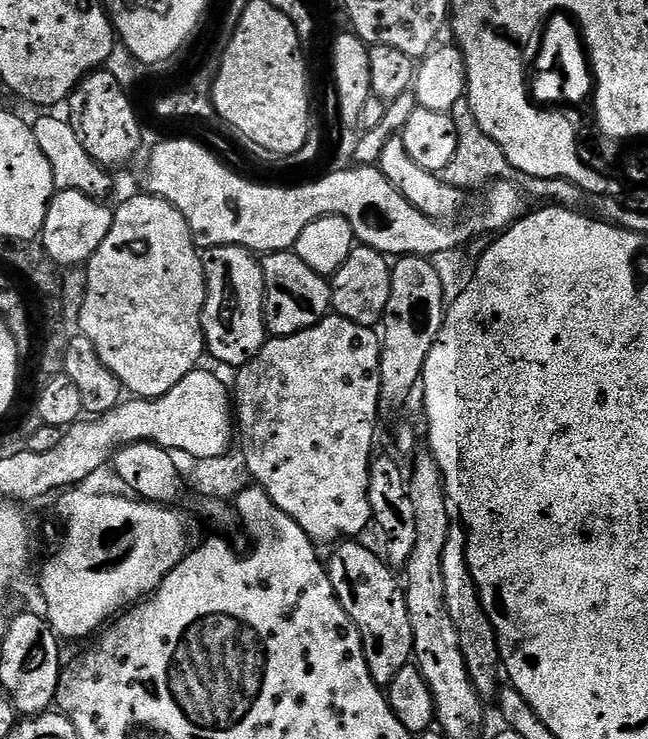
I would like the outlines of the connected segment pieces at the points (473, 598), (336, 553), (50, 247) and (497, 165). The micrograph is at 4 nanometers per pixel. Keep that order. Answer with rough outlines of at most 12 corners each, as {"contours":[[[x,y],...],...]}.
{"contours":[[[453,523],[442,550],[446,610],[481,698],[502,684],[500,647]],[[360,542],[326,560],[370,678],[413,659],[401,581]],[[57,191],[42,243],[57,266],[87,265],[113,209]],[[467,99],[450,115],[458,150],[444,183],[461,190],[501,180],[533,201],[580,206],[568,180],[543,180],[510,166],[482,134]]]}

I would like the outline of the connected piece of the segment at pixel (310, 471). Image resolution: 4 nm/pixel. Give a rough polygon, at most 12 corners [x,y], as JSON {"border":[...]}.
{"border":[[376,328],[235,373],[247,475],[313,542],[373,523]]}

